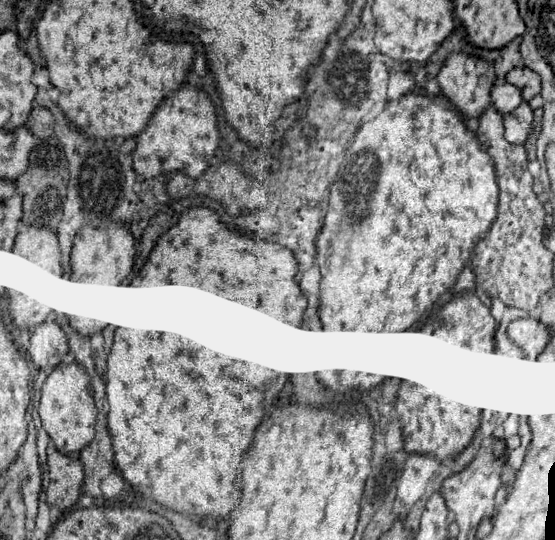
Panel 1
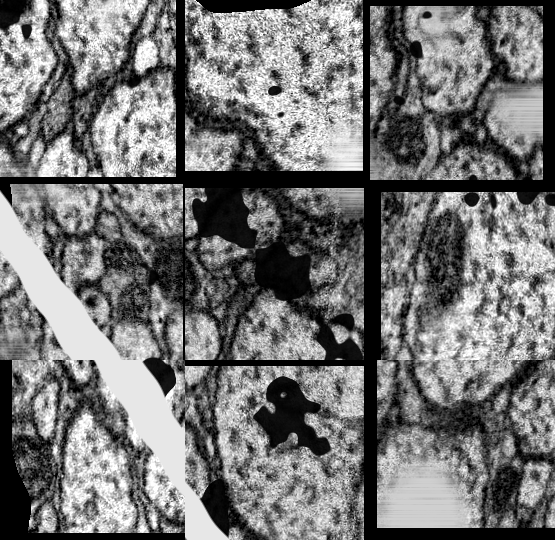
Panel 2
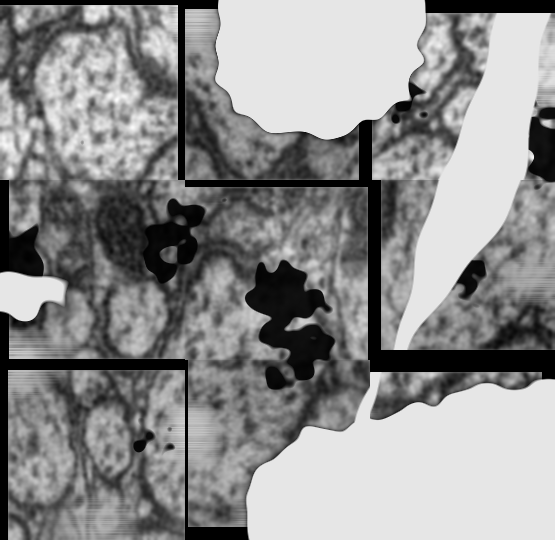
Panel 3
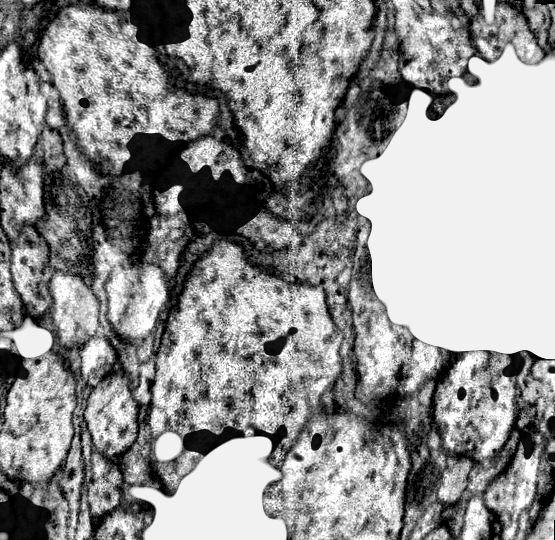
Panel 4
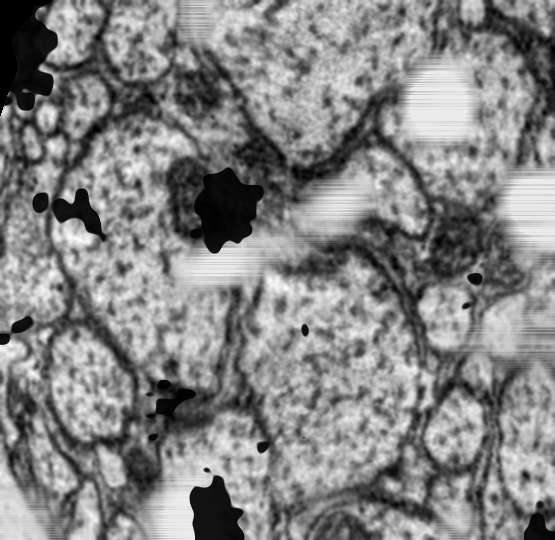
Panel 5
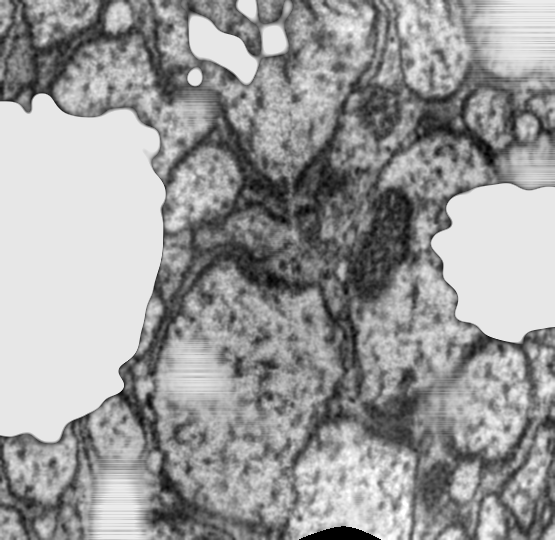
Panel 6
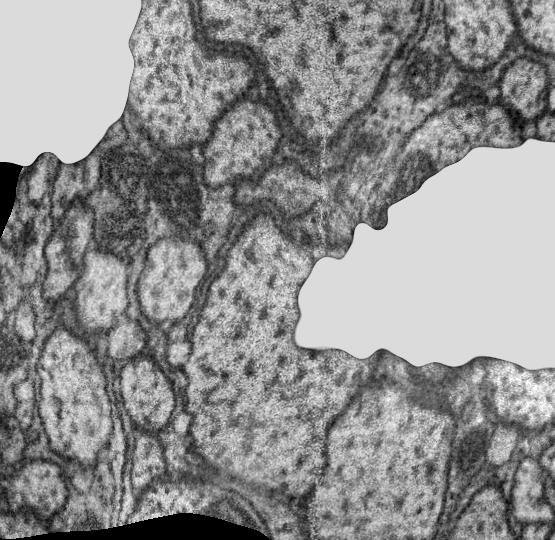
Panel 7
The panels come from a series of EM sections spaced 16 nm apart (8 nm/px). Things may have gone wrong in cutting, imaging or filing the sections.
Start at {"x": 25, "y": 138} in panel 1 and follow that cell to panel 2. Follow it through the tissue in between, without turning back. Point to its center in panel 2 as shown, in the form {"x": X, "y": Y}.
{"x": 85, "y": 262}

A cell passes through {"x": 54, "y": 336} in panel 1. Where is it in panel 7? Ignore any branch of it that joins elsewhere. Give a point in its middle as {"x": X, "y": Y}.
{"x": 126, "y": 342}

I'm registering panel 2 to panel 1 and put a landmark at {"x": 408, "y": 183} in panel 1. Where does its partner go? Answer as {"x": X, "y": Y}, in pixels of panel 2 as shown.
{"x": 491, "y": 247}

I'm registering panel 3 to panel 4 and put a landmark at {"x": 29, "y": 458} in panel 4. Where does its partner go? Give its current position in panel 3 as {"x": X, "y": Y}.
{"x": 37, "y": 485}

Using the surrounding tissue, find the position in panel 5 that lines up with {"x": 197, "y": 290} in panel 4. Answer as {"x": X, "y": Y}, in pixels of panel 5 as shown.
{"x": 388, "y": 304}

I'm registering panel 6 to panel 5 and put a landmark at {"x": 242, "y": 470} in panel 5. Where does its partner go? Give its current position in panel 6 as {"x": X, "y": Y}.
{"x": 324, "y": 482}

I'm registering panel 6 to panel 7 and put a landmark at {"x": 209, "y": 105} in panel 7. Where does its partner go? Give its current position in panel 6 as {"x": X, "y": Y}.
{"x": 168, "y": 152}

